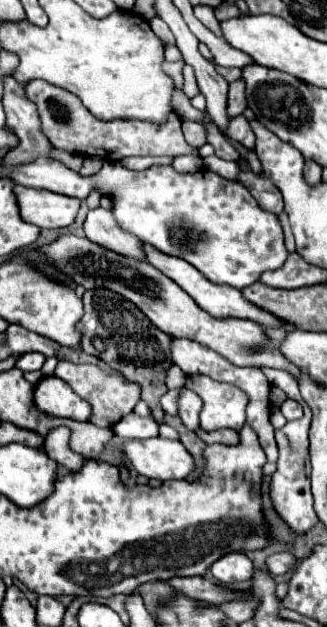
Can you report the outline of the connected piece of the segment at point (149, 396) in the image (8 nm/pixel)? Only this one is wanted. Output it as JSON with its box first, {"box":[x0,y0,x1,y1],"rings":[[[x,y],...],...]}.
{"box":[78,289,172,423],"rings":[[[108,289],[86,291],[82,303],[84,303],[84,317],[78,329],[82,331],[84,353],[106,361],[112,369],[120,371],[130,381],[140,383],[142,399],[146,399],[146,403],[150,405],[152,417],[158,423],[166,423],[164,411],[160,407],[160,397],[166,393],[164,373],[172,365],[172,357],[168,353],[168,341],[172,337],[154,327],[148,321],[148,317],[140,309],[136,309],[136,305],[132,305],[128,299]]]}

